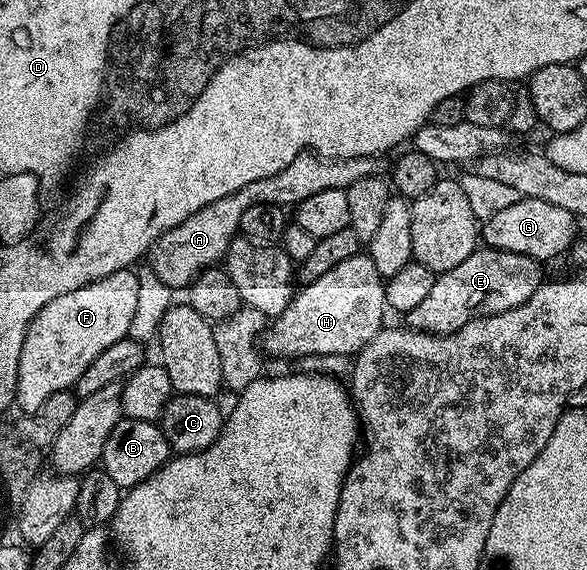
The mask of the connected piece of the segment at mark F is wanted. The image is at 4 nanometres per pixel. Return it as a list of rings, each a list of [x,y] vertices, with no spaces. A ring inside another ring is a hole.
[[[125,268],[48,302],[48,306],[32,318],[28,334],[24,334],[16,386],[17,407],[22,407],[26,414],[40,410],[52,394],[73,389],[80,374],[84,374],[108,346],[127,339],[138,294],[136,271]]]

